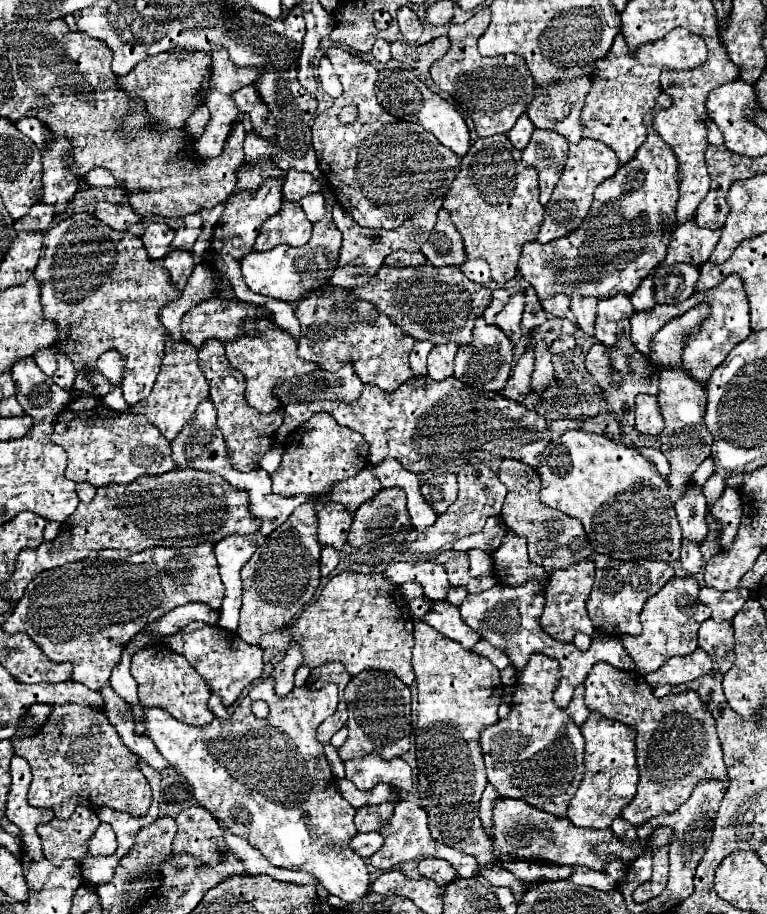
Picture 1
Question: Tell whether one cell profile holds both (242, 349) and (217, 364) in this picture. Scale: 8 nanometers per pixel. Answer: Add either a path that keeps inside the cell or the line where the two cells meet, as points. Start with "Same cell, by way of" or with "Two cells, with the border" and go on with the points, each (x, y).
Two cells, with the border (225, 343), (225, 355), (228, 362), (244, 375), (246, 383), (245, 397), (248, 404), (253, 406), (258, 412), (263, 413), (272, 413), (282, 408)

